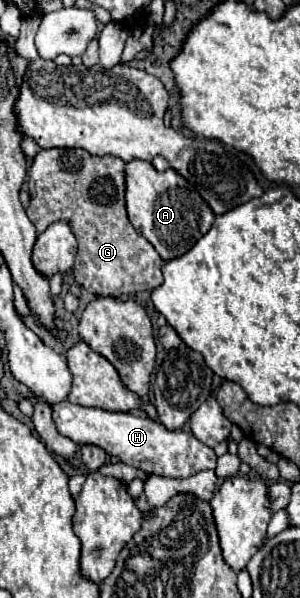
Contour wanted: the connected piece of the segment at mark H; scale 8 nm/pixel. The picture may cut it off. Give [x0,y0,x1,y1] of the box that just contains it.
[52,401,216,479]

